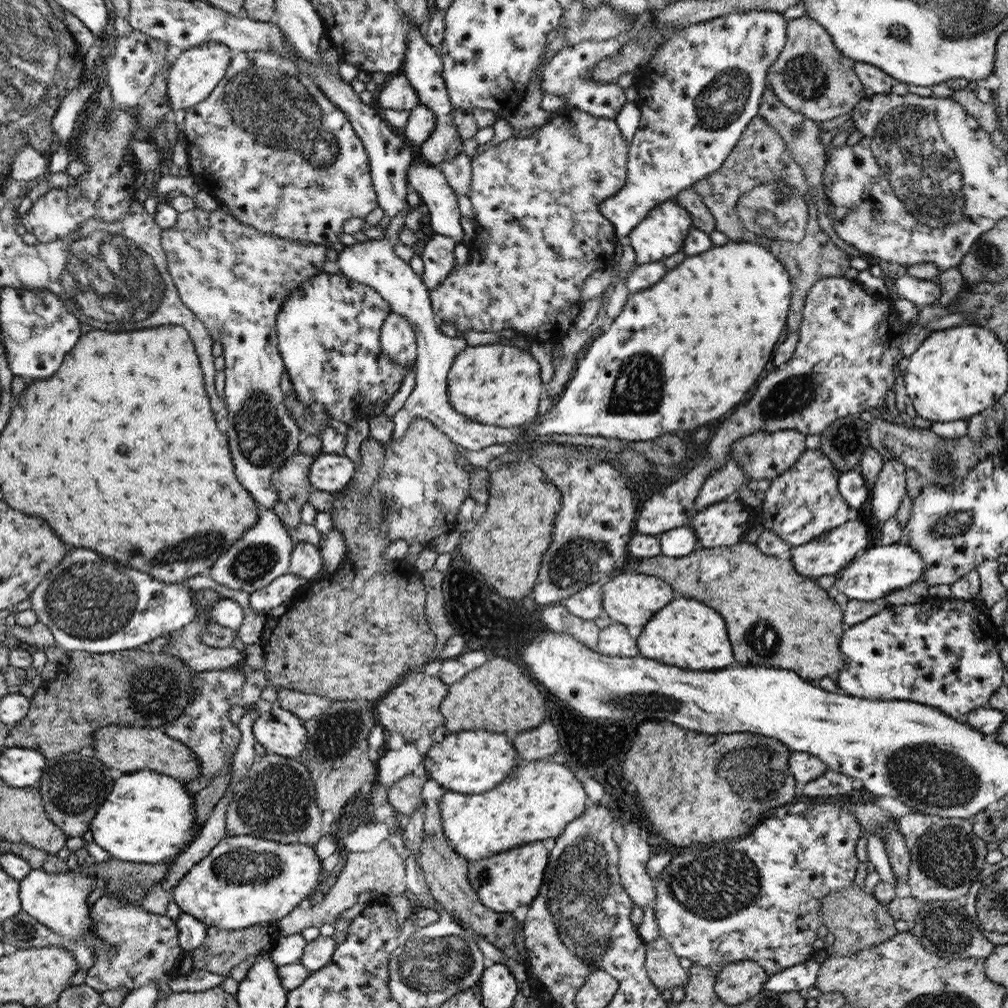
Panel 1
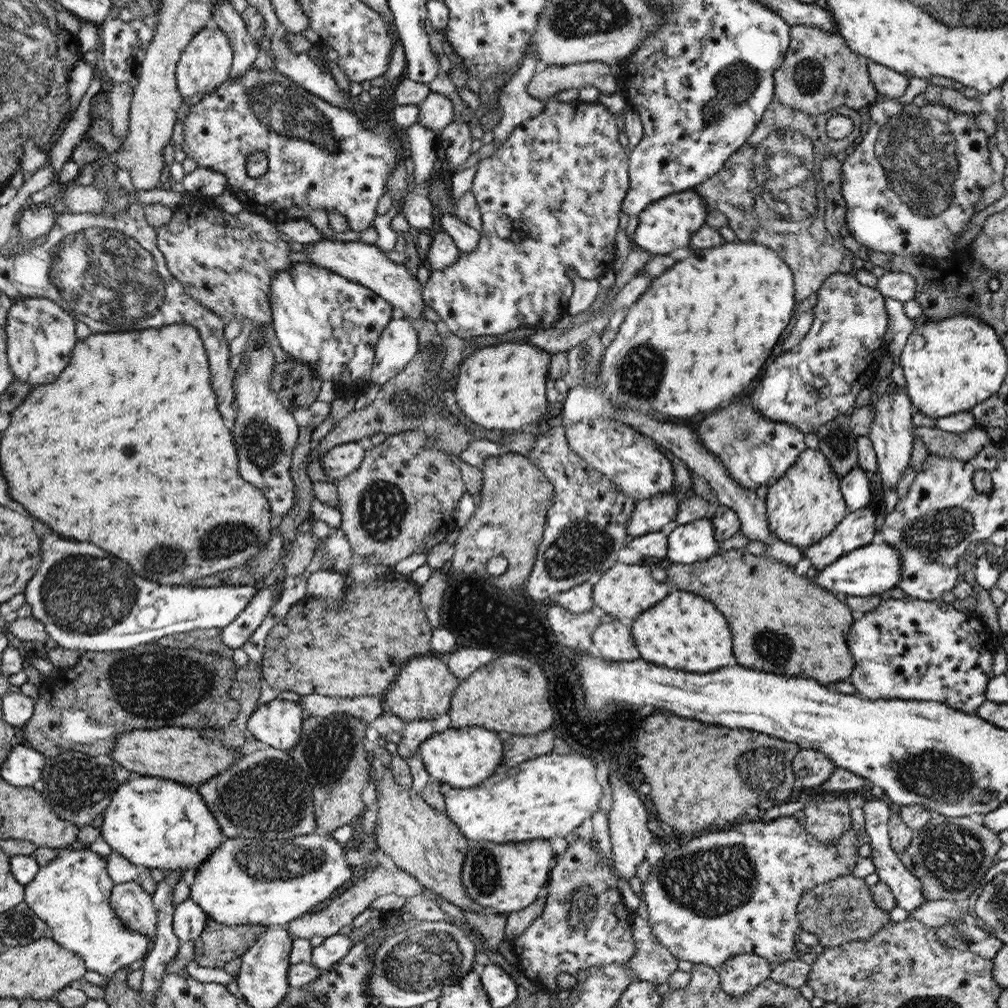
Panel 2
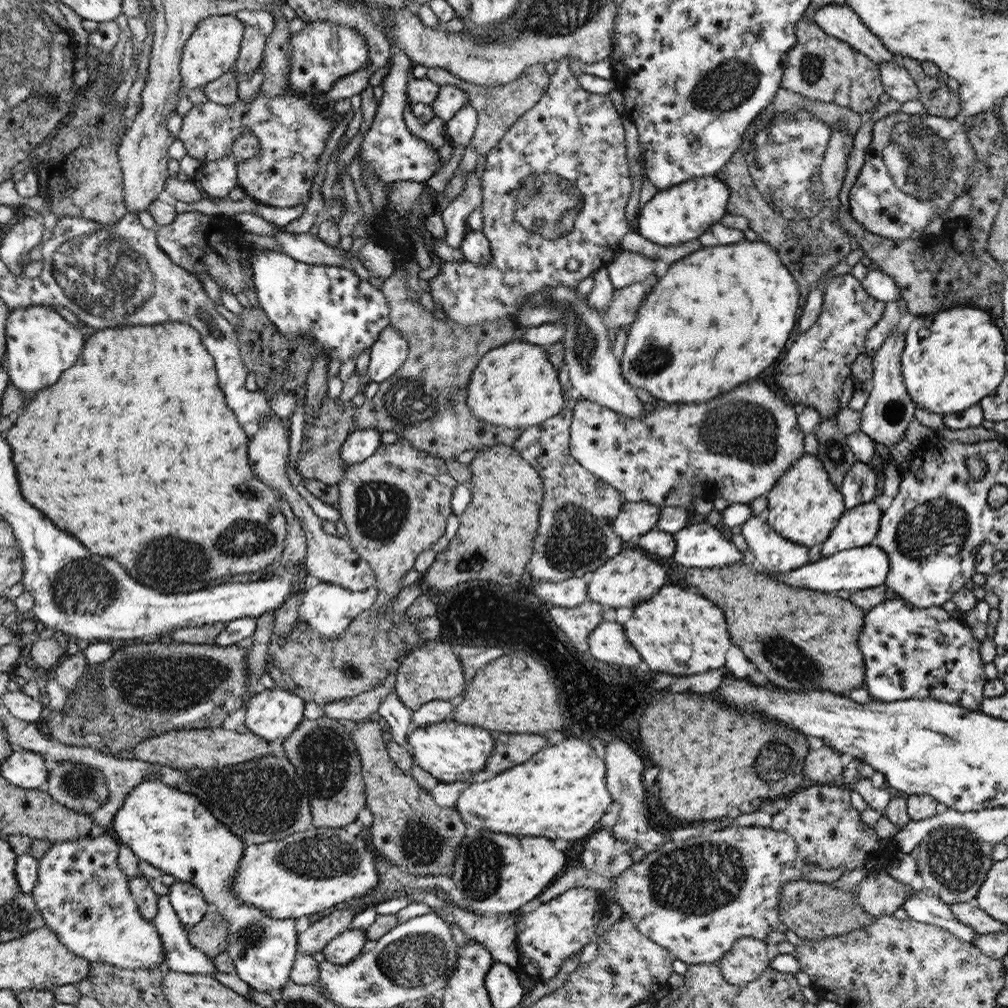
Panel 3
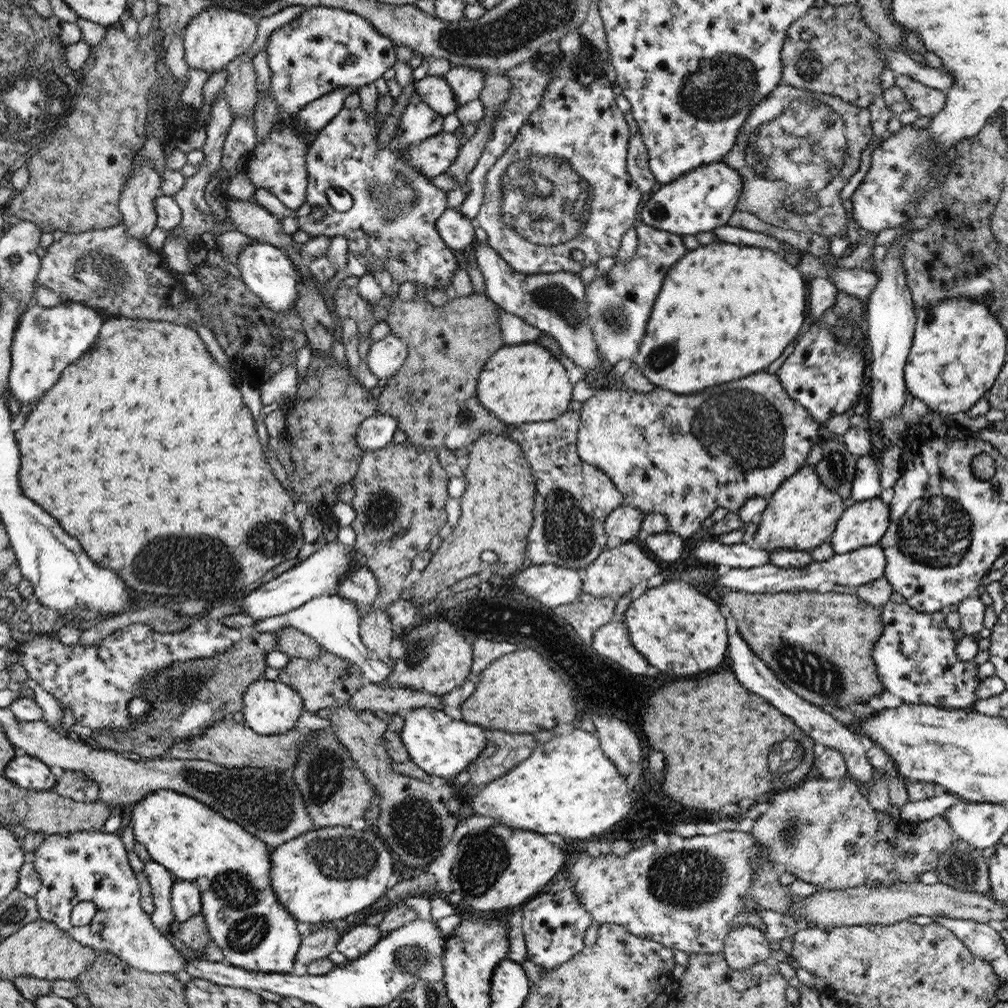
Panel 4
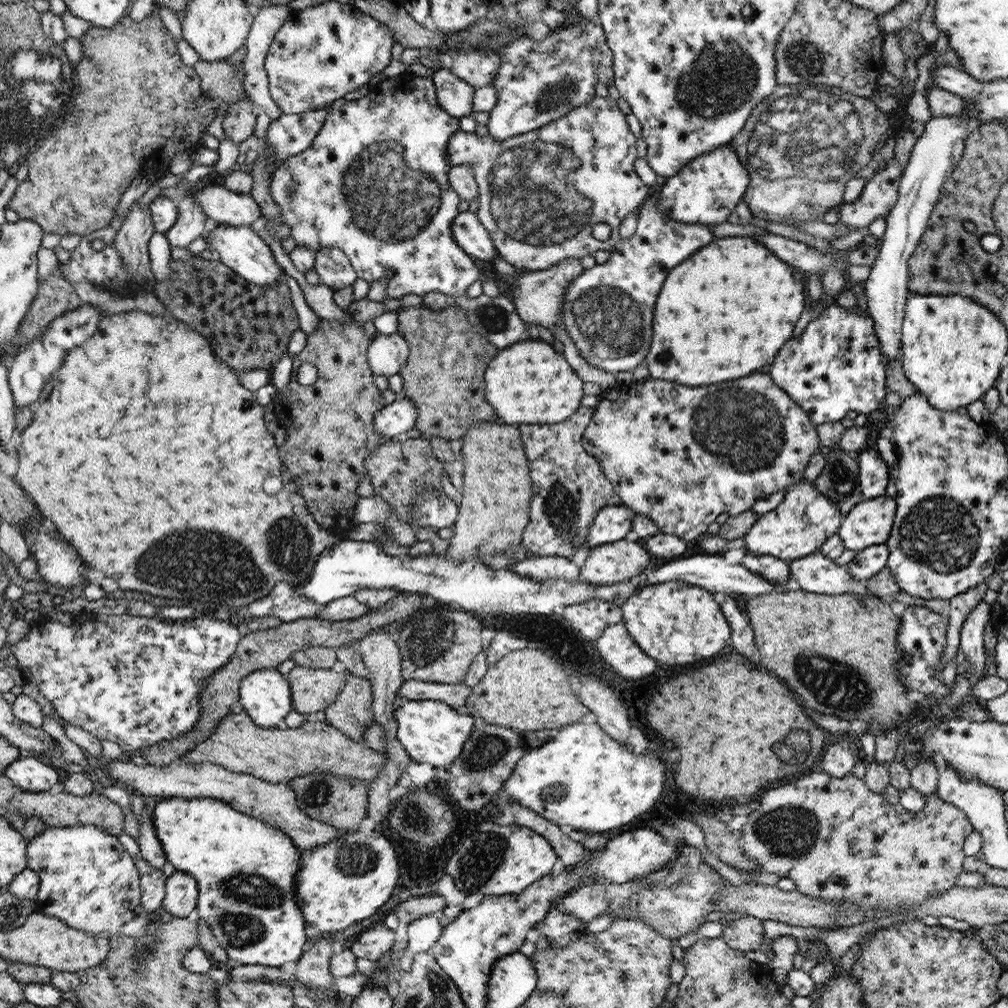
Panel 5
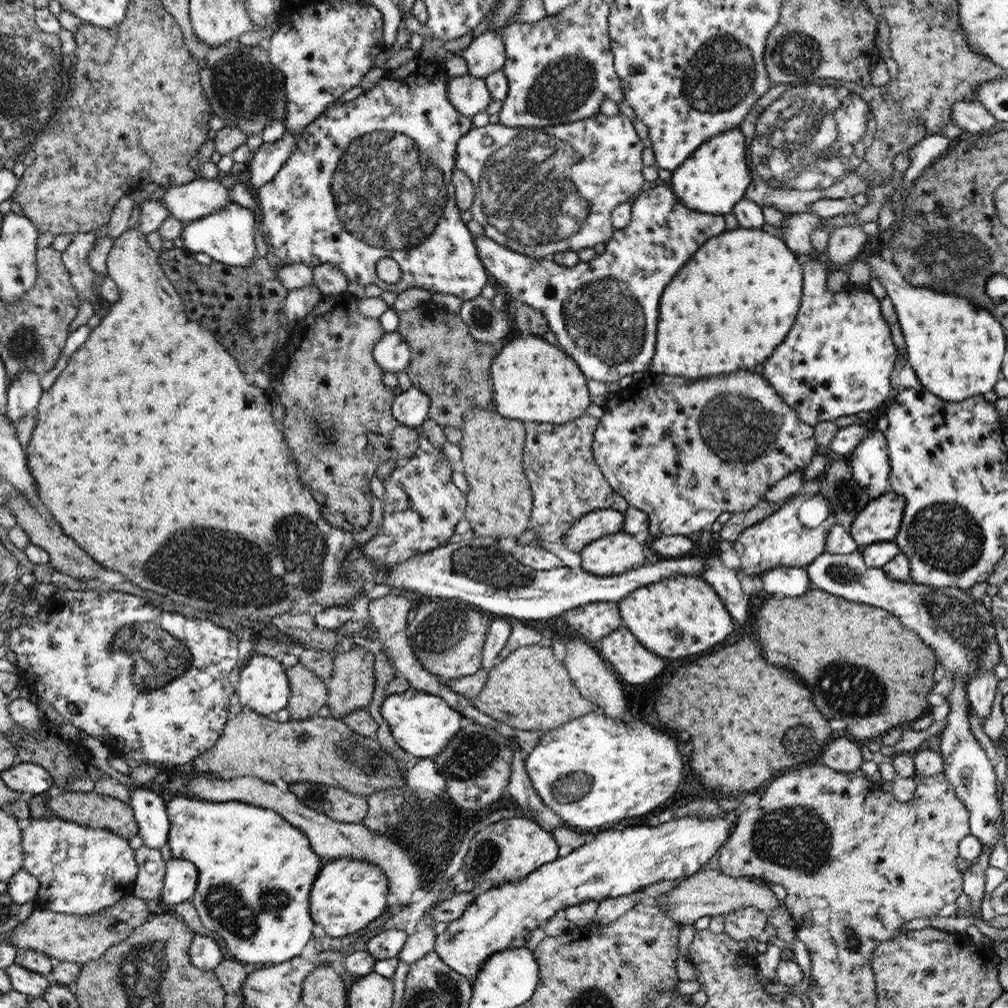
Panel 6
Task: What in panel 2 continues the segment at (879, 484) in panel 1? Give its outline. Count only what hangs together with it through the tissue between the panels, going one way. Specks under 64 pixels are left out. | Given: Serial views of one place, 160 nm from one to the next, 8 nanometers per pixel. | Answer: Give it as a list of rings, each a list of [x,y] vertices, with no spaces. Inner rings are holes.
[[[896,385],[894,393],[885,392],[881,398],[877,398],[877,404],[873,406],[873,423],[869,430],[870,440],[873,442],[877,454],[877,470],[882,478],[884,491],[896,488],[898,480],[904,476],[906,468],[911,464],[913,427],[912,413],[910,412],[912,402],[905,390]]]

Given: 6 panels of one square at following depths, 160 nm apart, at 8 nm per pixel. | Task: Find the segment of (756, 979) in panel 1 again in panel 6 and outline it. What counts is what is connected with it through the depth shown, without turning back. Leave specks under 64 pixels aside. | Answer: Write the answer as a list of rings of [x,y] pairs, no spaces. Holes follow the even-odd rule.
[[[753,906],[737,908],[725,915],[724,932],[738,940],[758,939],[762,932],[769,931],[767,913]]]

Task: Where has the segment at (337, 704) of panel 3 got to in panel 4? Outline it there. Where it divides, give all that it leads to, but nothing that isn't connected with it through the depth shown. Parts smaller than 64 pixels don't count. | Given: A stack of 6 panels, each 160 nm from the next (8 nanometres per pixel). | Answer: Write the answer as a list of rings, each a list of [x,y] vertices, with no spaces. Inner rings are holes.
[[[370,682],[363,683],[346,703],[353,710],[384,710],[390,714],[396,713],[400,708],[443,707],[443,700],[437,694],[411,688],[383,688]]]

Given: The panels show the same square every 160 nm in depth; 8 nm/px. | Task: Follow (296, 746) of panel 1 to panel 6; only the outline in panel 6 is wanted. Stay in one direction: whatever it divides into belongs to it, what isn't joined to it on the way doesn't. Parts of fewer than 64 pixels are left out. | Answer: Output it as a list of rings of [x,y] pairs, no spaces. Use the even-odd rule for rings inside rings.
[[[258,654],[248,659],[235,677],[236,694],[245,709],[268,716],[286,708],[291,688],[284,666],[272,657]]]

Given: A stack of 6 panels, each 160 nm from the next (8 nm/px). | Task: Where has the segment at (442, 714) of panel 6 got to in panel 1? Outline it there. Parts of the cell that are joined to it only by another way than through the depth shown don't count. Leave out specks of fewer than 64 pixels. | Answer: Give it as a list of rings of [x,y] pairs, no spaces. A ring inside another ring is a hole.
[[[464,730],[456,733],[446,733],[442,742],[428,746],[423,765],[427,777],[436,781],[439,787],[460,794],[482,794],[495,789],[505,781],[512,770],[521,763],[514,746],[508,742],[504,733],[486,730]]]

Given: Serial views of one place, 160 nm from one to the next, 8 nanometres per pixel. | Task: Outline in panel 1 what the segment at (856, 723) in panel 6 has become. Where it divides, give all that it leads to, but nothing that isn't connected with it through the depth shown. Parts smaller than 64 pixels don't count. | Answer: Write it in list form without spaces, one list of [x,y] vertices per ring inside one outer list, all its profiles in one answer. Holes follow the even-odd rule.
[[[743,540],[731,546],[694,549],[680,558],[660,554],[631,560],[628,566],[638,574],[663,579],[677,596],[704,602],[720,612],[740,664],[770,666],[772,660],[772,668],[796,671],[800,678],[813,683],[844,668],[839,649],[846,628],[843,611],[816,580],[798,574],[790,558],[764,554]]]

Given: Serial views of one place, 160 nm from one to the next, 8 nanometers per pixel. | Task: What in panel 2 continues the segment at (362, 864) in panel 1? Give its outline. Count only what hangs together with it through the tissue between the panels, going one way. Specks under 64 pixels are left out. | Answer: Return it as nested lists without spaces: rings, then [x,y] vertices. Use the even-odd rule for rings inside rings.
[[[381,865],[368,867],[360,878],[355,878],[352,886],[348,886],[340,896],[332,898],[332,902],[324,909],[316,912],[304,913],[302,917],[295,918],[294,921],[288,923],[288,930],[292,938],[301,938],[310,940],[313,936],[324,936],[328,938],[338,935],[338,930],[343,926],[352,924],[352,921],[358,914],[369,908],[370,904],[383,895],[396,894],[402,897],[414,897],[424,895],[426,888],[420,885],[406,871],[392,872]]]

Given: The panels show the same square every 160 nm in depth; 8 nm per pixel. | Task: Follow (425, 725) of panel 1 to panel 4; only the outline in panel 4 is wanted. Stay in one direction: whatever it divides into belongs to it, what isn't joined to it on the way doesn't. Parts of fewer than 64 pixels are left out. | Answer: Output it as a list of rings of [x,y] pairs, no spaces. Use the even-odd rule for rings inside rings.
[[[430,617],[422,626],[414,626],[400,637],[404,655],[396,658],[394,669],[387,678],[390,688],[411,688],[425,690],[438,696],[447,695],[454,688],[464,684],[474,662],[473,648],[454,630],[450,622]]]

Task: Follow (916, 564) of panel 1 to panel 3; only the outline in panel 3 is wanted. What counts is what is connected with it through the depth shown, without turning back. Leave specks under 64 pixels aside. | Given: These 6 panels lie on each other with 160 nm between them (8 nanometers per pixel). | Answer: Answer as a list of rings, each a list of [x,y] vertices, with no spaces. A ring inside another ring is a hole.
[[[869,545],[840,551],[832,556],[821,558],[816,562],[809,562],[792,572],[767,573],[767,575],[795,587],[804,587],[820,591],[821,593],[836,594],[838,590],[848,590],[848,592],[853,593],[885,584],[885,580],[889,575],[889,568],[889,558],[884,550],[878,546]]]

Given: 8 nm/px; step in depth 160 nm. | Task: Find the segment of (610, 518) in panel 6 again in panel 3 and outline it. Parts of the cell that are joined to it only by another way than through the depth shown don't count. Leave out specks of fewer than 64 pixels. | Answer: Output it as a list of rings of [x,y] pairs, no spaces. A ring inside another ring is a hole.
[[[626,501],[622,505],[620,514],[613,520],[614,532],[627,544],[632,537],[640,537],[656,528],[661,509],[646,501]]]

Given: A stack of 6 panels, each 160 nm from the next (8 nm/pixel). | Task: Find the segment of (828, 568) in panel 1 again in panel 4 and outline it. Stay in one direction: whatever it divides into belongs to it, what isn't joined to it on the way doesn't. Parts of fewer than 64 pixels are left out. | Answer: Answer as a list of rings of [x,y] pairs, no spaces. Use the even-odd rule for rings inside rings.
[[[880,497],[851,501],[838,519],[828,543],[832,545],[835,554],[879,545],[890,524],[890,517],[890,507]]]

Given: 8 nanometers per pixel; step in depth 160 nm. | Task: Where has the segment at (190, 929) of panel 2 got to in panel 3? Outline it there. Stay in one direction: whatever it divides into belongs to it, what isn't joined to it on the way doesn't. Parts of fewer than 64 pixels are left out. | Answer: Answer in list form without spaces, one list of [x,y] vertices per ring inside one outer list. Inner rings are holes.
[[[175,882],[170,886],[168,895],[179,921],[186,930],[196,926],[211,909],[202,892],[191,883]]]

